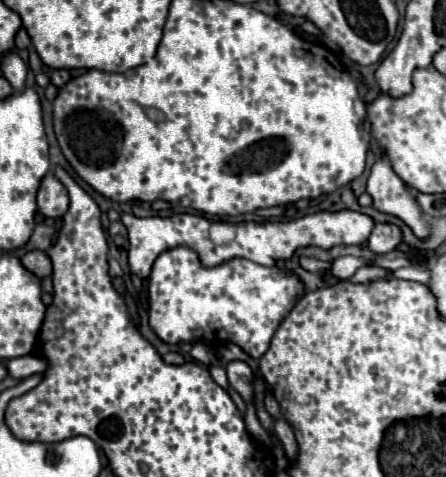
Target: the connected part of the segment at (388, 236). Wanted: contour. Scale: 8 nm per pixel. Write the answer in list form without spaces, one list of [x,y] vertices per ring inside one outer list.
[[[383,222],[383,224],[375,224],[375,228],[367,240],[367,246],[375,254],[385,254],[385,252],[397,248],[401,238],[403,238],[403,232],[397,224]]]

